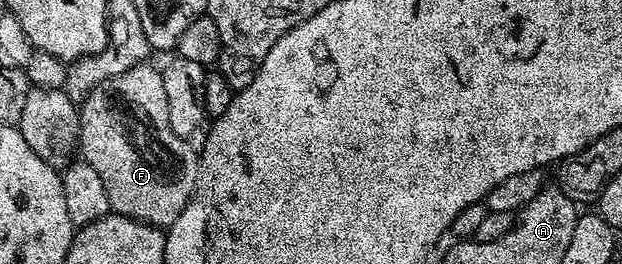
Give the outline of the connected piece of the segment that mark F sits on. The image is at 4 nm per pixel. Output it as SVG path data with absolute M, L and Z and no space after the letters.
M146 62L137 64L131 70L127 70L123 74L113 76L109 80L104 80L99 86L95 86L90 92L89 97L79 106L80 113L80 137L79 152L82 152L84 163L90 164L93 169L99 173L99 179L103 181L103 186L107 190L107 198L109 199L109 207L118 216L130 216L144 224L150 224L153 228L162 230L168 229L169 225L175 222L175 218L179 218L179 214L183 214L183 210L189 205L193 198L193 192L197 189L197 170L199 167L199 156L189 145L190 141L184 136L175 134L175 130L171 130L171 118L167 114L167 93L163 91L163 78L158 69L152 68L152 63Z

